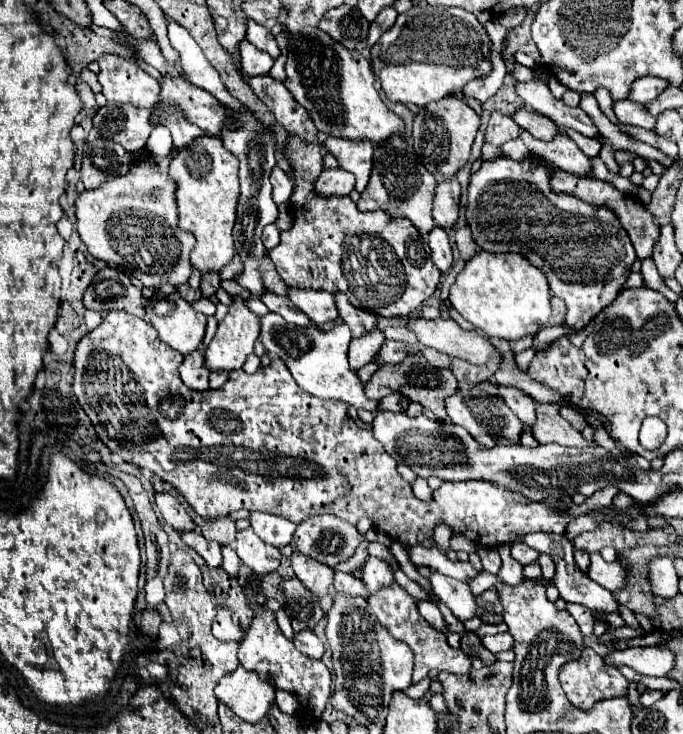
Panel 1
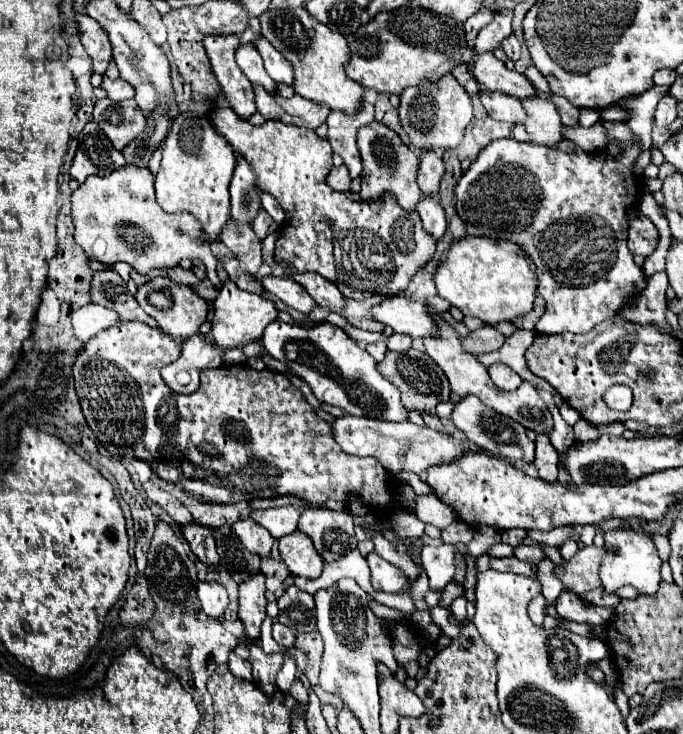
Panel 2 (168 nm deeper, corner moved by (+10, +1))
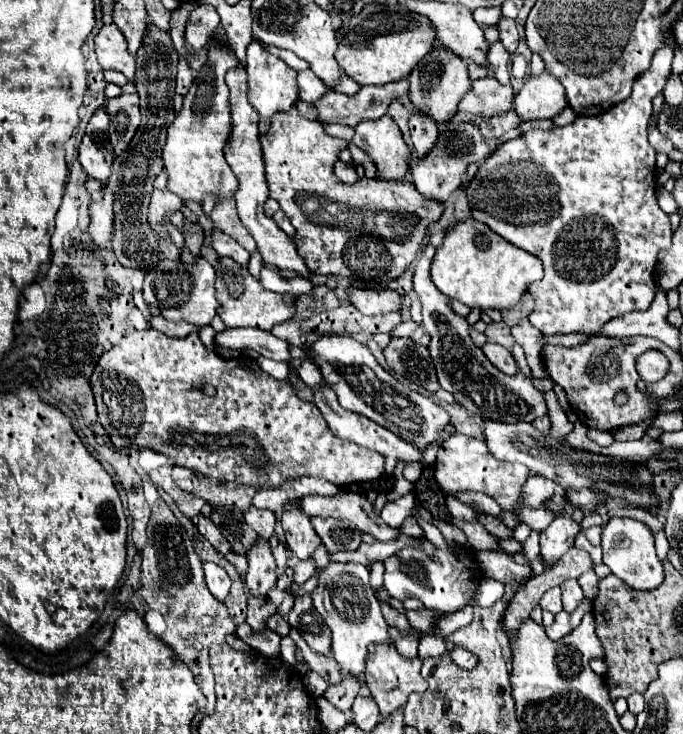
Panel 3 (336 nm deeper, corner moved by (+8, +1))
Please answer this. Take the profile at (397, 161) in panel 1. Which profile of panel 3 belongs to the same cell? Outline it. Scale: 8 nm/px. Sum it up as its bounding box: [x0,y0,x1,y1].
[354,117,410,181]

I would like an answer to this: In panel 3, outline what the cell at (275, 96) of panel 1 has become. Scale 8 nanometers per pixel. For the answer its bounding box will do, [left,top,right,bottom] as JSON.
[314,81,406,127]

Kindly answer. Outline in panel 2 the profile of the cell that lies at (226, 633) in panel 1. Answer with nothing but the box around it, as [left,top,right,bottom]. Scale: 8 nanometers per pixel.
[198,581,228,617]

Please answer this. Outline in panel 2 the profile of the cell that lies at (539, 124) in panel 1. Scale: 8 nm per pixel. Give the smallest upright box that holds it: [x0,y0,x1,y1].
[480,91,526,123]

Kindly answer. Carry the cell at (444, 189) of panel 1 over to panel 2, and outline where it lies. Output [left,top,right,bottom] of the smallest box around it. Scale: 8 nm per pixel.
[418,153,444,195]

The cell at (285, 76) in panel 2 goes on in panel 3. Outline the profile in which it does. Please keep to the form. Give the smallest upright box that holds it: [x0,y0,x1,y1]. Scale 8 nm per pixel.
[298,69,328,101]

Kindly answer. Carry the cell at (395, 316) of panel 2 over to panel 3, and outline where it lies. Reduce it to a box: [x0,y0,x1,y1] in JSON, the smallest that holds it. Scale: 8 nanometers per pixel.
[350,289,404,315]

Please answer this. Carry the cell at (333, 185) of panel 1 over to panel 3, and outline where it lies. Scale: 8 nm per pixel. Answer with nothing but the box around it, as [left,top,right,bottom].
[334,161,358,185]

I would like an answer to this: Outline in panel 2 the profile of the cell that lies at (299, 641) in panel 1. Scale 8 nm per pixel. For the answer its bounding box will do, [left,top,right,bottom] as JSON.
[272,621,296,647]

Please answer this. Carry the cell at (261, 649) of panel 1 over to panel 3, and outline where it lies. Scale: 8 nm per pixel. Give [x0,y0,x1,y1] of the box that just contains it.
[244,541,276,597]

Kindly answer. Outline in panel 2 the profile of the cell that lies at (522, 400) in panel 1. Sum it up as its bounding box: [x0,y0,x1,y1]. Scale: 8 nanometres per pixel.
[488,363,522,391]

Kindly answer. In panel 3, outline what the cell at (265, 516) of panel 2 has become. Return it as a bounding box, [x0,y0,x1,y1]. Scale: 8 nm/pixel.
[300,490,400,541]

